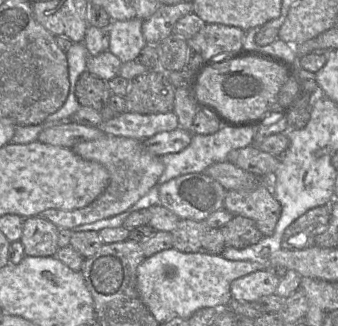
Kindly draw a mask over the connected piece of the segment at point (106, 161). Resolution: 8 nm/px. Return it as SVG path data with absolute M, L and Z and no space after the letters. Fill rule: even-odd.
M104 134L102 137L75 145L72 151L81 158L104 166L109 173L109 183L102 194L89 205L75 210L47 209L37 217L52 222L59 229L73 229L76 226L111 218L128 210L157 184L164 172L159 156L148 152L143 140Z

